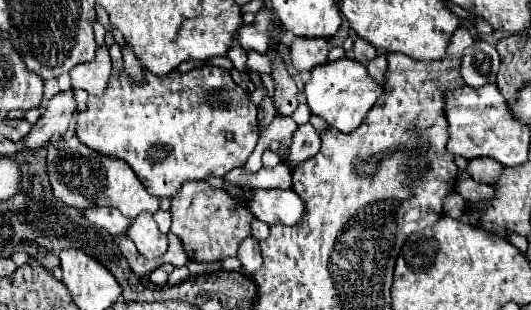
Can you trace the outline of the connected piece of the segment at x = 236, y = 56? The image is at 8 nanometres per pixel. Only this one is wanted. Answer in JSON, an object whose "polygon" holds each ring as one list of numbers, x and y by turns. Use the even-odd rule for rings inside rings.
{"polygon":[[233,46,233,48,229,48,227,58,233,62,233,66,235,66,239,72,243,72,243,70,245,70,245,60,247,60,247,54,245,54,245,50,243,50,241,46]]}

